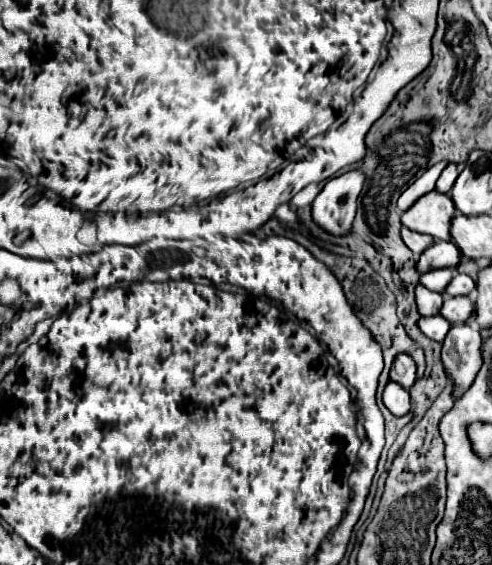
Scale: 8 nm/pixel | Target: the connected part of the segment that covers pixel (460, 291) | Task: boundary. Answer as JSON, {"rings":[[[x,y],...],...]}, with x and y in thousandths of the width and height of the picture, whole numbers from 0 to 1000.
{"rings":[[[941,483],[925,487],[917,494],[917,501],[909,504],[909,519],[921,522],[921,526],[925,522],[953,522],[961,512],[965,512],[965,497],[953,487],[941,487]]]}

